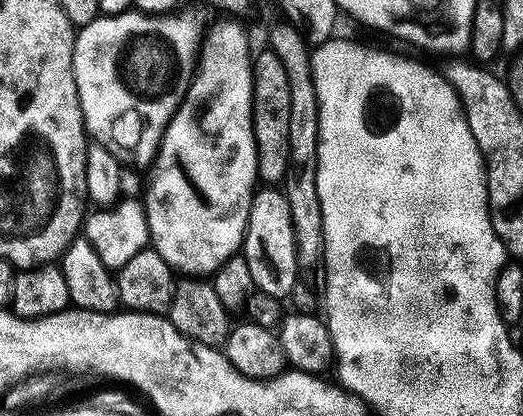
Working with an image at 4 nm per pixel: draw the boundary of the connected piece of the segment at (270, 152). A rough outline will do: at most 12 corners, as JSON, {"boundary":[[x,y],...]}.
{"boundary":[[253,61],[257,178],[284,180],[291,157],[291,88],[283,61]]}

